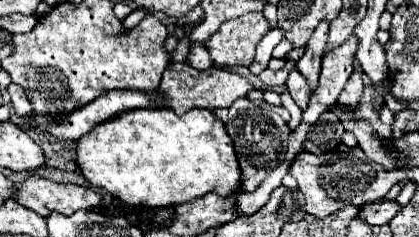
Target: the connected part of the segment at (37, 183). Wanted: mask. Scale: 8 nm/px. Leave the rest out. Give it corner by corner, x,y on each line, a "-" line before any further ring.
32,177
18,187
16,201
42,217
48,217
52,211
70,215
80,209
88,211
98,207
102,203
102,193
92,187
88,189
80,185
62,185
48,179

